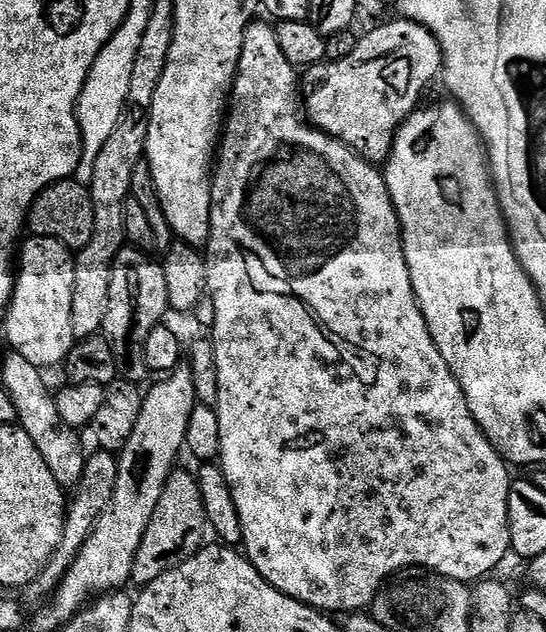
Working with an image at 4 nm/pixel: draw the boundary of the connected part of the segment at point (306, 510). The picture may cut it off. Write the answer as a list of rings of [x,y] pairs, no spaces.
[[[255,20],[247,28],[243,40],[243,52],[237,65],[237,77],[233,79],[233,93],[227,107],[227,117],[223,122],[223,133],[219,139],[219,153],[215,158],[215,169],[212,171],[213,191],[211,192],[211,232],[207,249],[204,251],[207,264],[207,291],[208,301],[213,301],[213,334],[211,341],[215,348],[215,368],[219,368],[219,396],[217,397],[216,411],[219,416],[219,440],[221,452],[219,465],[227,476],[227,484],[231,484],[231,496],[235,496],[235,508],[239,508],[239,521],[243,523],[243,540],[241,546],[243,553],[251,565],[261,573],[263,580],[271,584],[279,592],[299,600],[305,606],[314,610],[333,612],[329,610],[345,610],[344,612],[365,612],[373,605],[383,583],[394,577],[402,570],[420,568],[422,570],[435,570],[438,574],[447,576],[451,580],[459,580],[466,584],[476,583],[478,580],[488,579],[493,569],[511,554],[511,532],[509,531],[509,478],[510,467],[504,458],[498,454],[497,449],[489,443],[489,438],[479,428],[479,424],[471,416],[471,408],[467,408],[467,400],[435,340],[431,340],[431,332],[425,323],[423,312],[417,303],[415,288],[411,284],[411,272],[407,268],[405,248],[401,245],[401,222],[397,218],[397,209],[389,195],[385,183],[384,173],[374,163],[361,158],[347,144],[335,140],[332,134],[325,134],[322,130],[314,128],[307,121],[302,103],[299,101],[299,74],[298,71],[283,56],[277,40],[277,31],[268,21]]]

